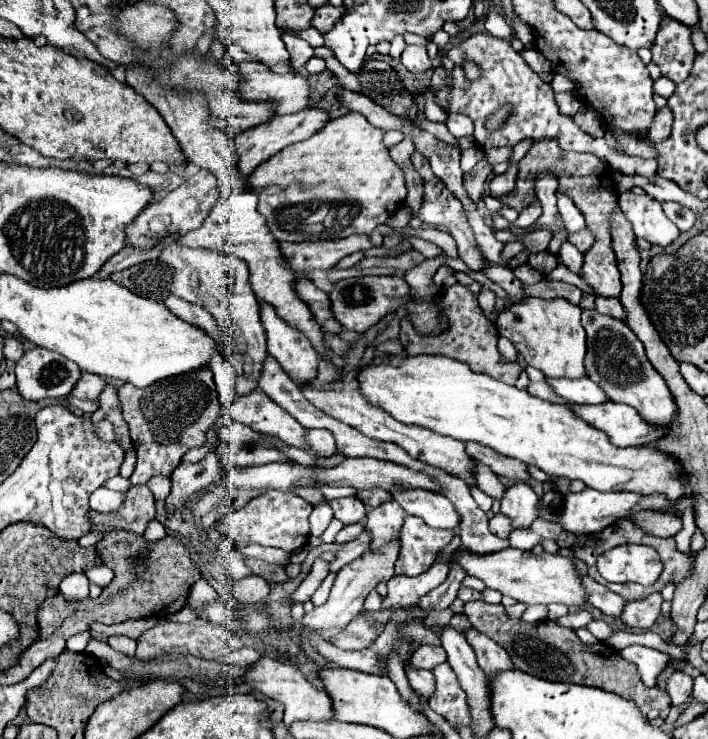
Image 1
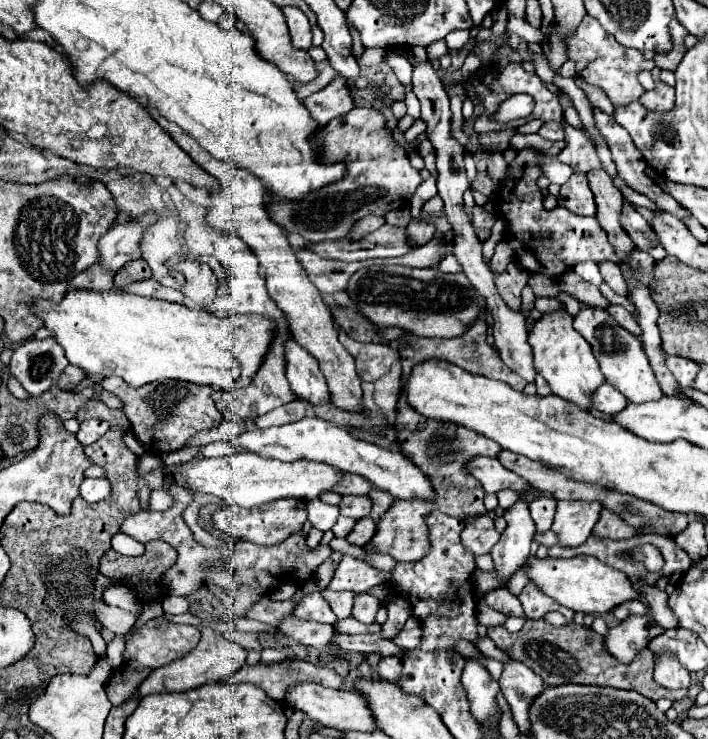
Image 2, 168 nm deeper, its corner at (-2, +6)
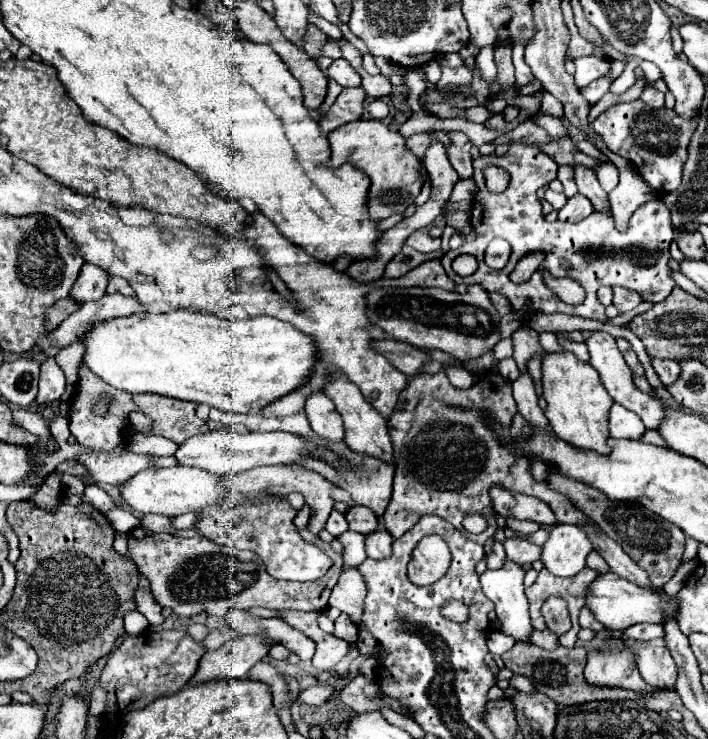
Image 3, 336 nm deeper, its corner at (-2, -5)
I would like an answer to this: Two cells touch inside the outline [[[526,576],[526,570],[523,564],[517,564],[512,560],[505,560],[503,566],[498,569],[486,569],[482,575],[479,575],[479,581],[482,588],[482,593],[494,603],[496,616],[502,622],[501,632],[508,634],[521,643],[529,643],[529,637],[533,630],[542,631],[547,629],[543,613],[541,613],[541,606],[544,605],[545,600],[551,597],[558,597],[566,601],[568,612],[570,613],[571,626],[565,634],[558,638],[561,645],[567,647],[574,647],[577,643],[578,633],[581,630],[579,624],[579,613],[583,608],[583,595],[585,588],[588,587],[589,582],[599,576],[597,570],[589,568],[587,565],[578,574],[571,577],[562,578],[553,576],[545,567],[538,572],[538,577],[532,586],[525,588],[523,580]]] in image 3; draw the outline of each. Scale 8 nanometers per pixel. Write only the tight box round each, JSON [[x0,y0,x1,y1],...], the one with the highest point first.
[[479,560,532,643],[525,565,599,647]]

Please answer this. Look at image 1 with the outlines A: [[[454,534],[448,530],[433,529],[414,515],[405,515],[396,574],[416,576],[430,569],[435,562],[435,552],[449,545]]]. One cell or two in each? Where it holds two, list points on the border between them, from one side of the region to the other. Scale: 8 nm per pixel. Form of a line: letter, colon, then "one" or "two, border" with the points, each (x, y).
A: one

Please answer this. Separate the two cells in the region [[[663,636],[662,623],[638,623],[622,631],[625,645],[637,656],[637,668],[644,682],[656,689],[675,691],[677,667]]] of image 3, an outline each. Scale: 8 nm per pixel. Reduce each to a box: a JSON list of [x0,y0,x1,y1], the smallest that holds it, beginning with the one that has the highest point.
[[622,623,664,641],[625,638,677,691]]

